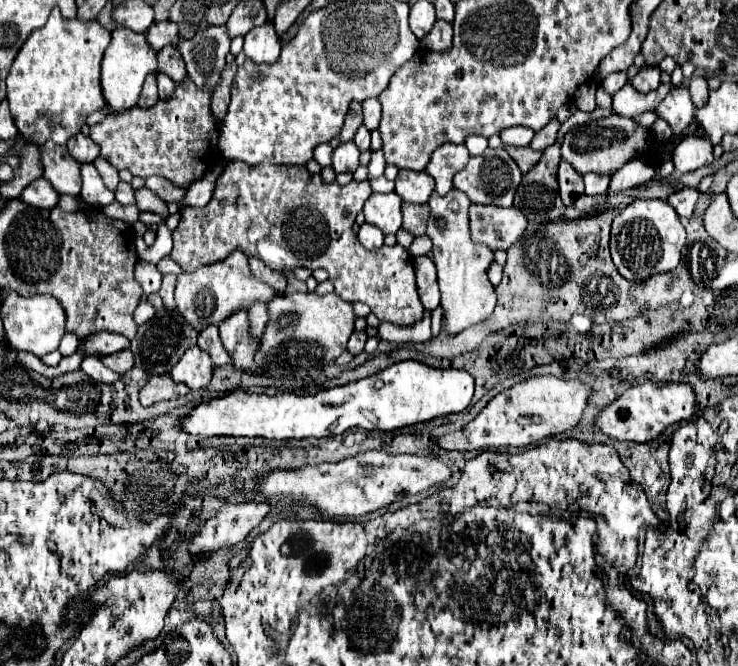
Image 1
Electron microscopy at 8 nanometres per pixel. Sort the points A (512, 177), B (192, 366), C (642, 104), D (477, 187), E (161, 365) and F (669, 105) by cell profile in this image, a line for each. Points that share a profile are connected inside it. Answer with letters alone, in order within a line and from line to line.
A D
B
C
E
F

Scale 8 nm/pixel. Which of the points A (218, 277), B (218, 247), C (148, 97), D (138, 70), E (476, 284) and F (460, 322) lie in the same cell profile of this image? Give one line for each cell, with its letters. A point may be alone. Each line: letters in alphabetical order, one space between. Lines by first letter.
A
B
C
D
E F

